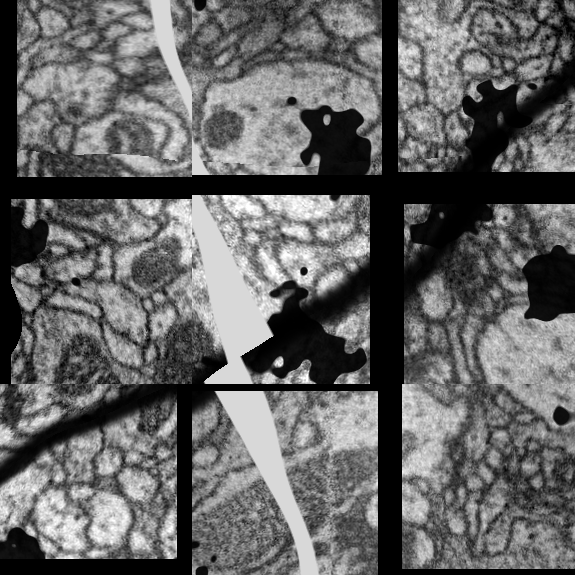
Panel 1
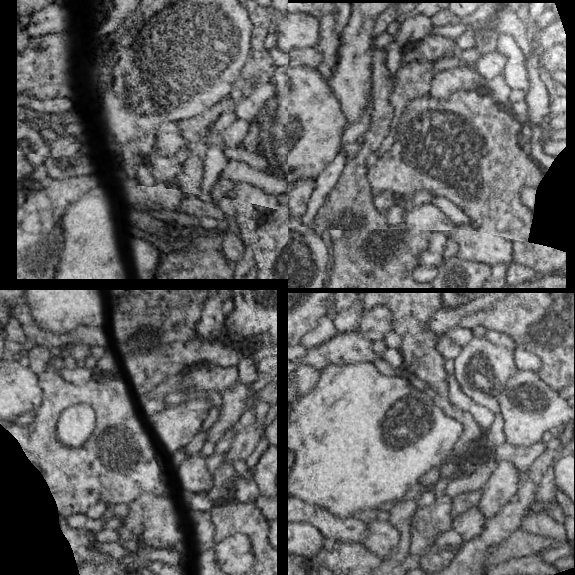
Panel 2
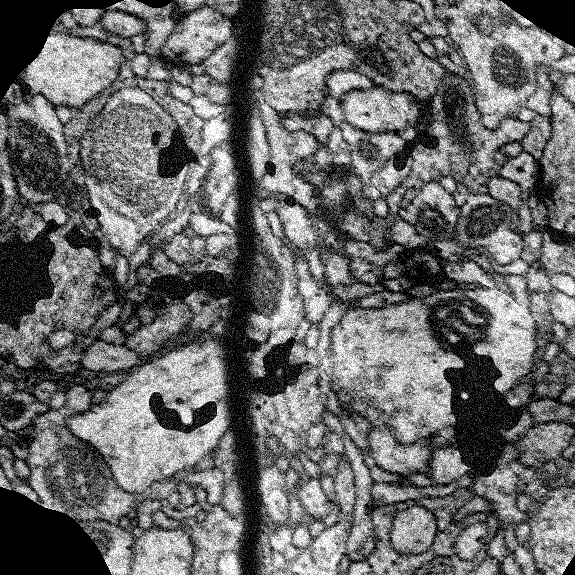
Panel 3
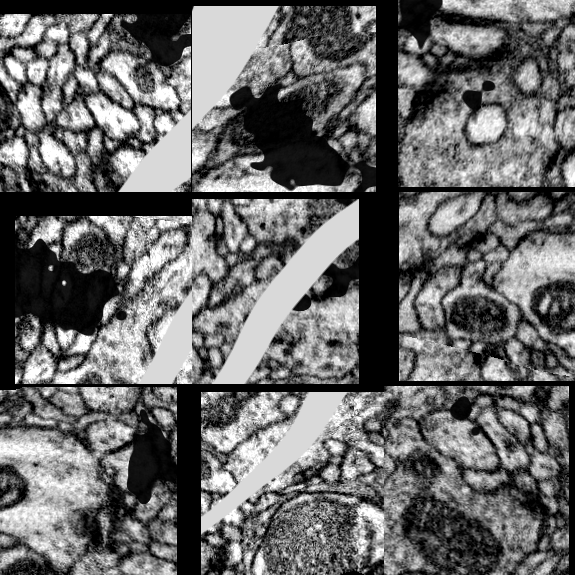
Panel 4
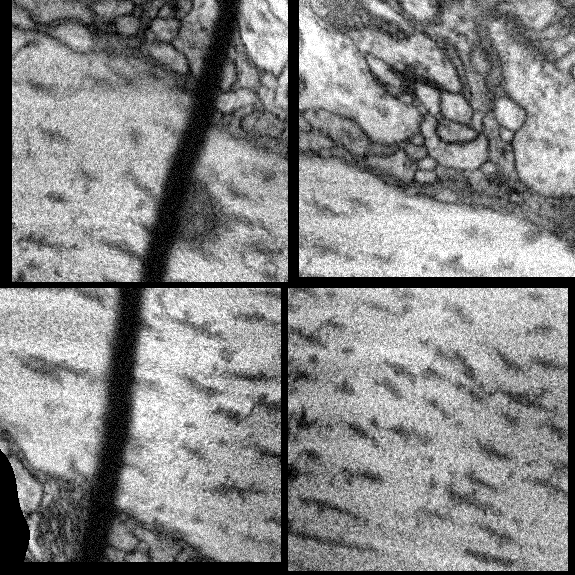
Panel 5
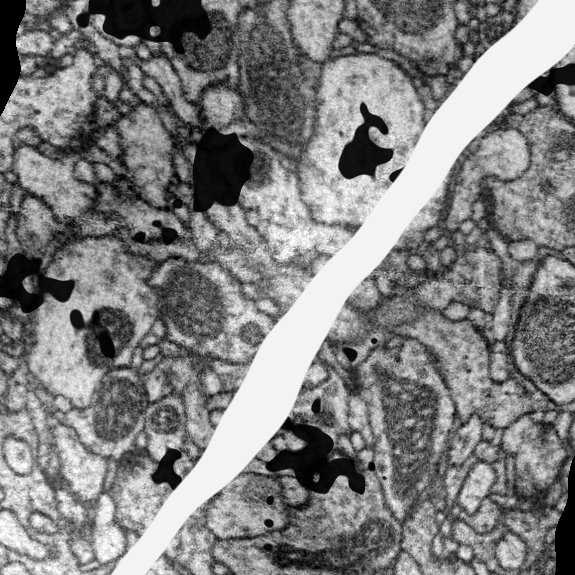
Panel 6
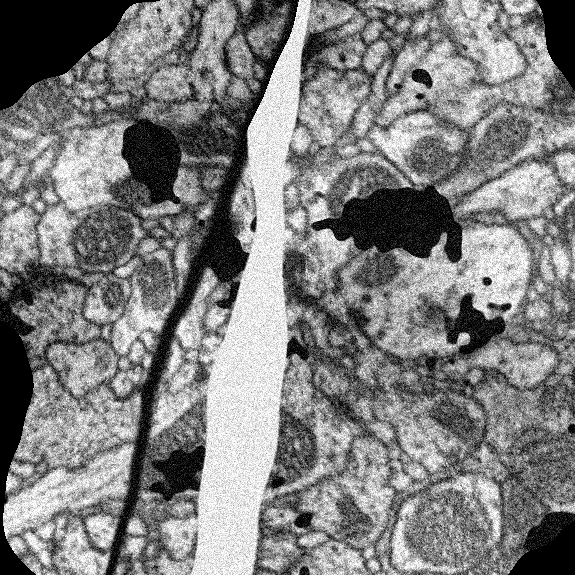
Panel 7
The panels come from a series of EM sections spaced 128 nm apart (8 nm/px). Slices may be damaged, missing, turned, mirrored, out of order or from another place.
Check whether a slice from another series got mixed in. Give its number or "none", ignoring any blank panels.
5

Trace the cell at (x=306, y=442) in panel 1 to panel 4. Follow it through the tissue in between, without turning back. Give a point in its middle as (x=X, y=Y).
(x=356, y=465)

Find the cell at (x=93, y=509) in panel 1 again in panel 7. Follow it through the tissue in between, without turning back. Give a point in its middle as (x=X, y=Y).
(x=178, y=535)

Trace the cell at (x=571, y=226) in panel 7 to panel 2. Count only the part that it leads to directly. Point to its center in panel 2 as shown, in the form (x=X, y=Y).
(x=28, y=259)

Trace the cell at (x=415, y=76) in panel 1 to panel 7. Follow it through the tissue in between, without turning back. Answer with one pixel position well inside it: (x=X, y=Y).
(x=169, y=84)

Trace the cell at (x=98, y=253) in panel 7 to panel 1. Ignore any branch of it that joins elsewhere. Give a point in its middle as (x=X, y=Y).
(x=75, y=87)

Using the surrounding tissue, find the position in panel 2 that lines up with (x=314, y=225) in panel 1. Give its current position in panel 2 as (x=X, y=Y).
(x=335, y=372)

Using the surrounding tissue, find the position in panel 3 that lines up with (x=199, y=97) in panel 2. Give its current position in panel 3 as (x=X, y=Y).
(x=176, y=187)

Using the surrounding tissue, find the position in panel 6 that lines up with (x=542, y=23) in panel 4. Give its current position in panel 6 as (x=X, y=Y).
(x=426, y=105)

